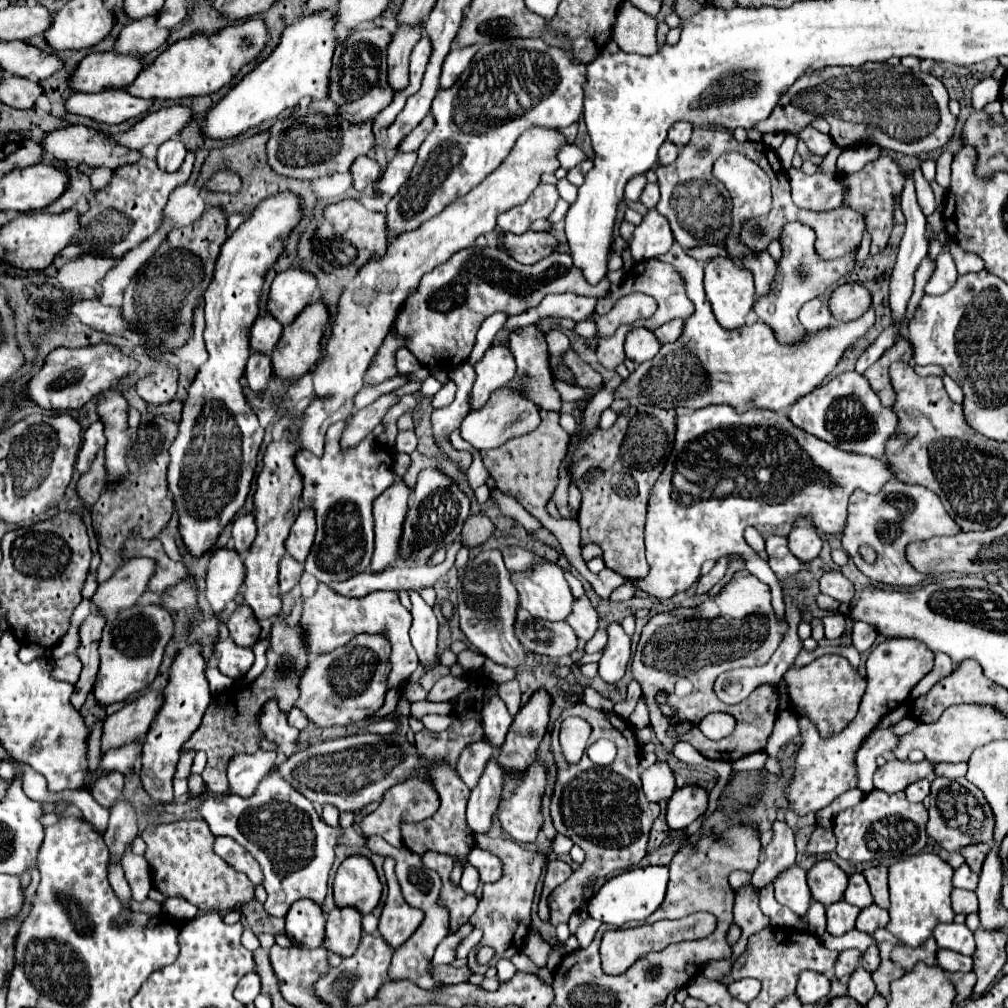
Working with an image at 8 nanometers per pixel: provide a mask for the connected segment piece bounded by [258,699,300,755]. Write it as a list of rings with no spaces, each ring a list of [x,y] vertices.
[[[270,699],[266,707],[262,707],[262,715],[258,715],[258,725],[262,727],[262,733],[266,739],[278,743],[286,755],[292,755],[294,743],[300,731],[288,725],[286,715],[278,711],[278,703],[274,703],[274,699]]]

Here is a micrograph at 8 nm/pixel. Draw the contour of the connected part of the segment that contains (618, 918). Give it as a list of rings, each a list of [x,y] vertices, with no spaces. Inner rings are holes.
[[[648,865],[648,867],[638,867],[624,871],[612,879],[608,879],[598,893],[588,901],[588,913],[610,925],[624,925],[626,921],[644,921],[664,899],[668,885],[668,867],[664,865]]]

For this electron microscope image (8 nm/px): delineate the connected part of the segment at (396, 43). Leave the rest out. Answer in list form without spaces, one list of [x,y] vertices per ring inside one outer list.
[[[398,27],[388,45],[388,83],[398,93],[408,83],[408,57],[420,39],[418,27]]]

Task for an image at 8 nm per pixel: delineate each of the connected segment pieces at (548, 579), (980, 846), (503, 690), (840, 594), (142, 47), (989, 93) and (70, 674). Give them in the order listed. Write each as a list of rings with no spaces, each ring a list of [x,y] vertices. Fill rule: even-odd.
[[[558,565],[512,573],[512,583],[520,593],[520,605],[536,617],[564,621],[570,615],[574,597]]]
[[[974,843],[974,847],[964,847],[962,849],[962,855],[966,857],[966,863],[970,865],[972,871],[976,871],[976,873],[982,871],[982,863],[984,863],[984,857],[986,857],[988,849],[990,849],[988,843]]]
[[[516,679],[498,685],[498,695],[506,703],[510,715],[516,715],[520,711],[520,687],[518,687]]]
[[[840,571],[824,573],[820,577],[820,591],[824,595],[834,597],[840,603],[850,603],[854,597],[854,585]]]
[[[144,17],[144,19],[132,21],[126,27],[122,27],[122,31],[116,37],[114,51],[130,53],[134,57],[146,55],[146,53],[158,49],[168,37],[170,37],[170,31],[160,29],[156,25],[156,17]]]
[[[990,77],[990,79],[980,81],[972,89],[972,105],[974,105],[974,109],[984,109],[988,103],[998,99],[998,93],[1000,93],[1000,81],[998,79]]]
[[[70,653],[62,659],[54,659],[54,669],[52,669],[52,675],[54,679],[58,681],[68,681],[68,683],[76,683],[78,679],[78,673],[80,673],[80,659],[76,653]]]

